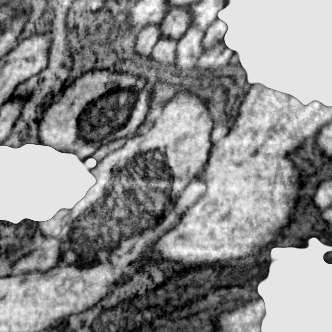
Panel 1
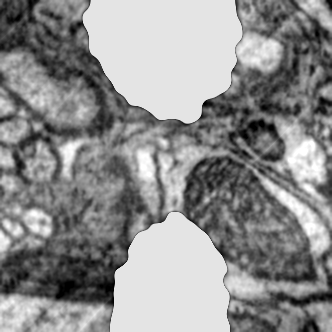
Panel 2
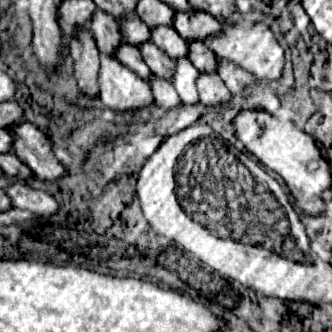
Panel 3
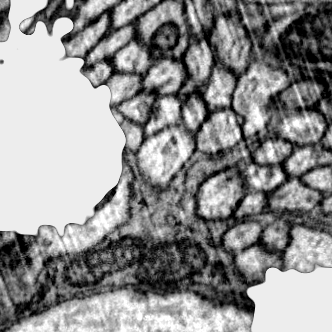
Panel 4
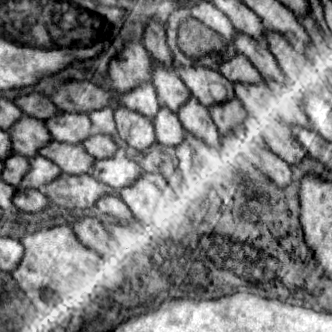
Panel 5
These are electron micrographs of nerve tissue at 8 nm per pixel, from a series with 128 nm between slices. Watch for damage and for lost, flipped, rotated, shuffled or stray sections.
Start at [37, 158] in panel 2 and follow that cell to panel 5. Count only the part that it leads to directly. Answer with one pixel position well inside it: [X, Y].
[148, 201]

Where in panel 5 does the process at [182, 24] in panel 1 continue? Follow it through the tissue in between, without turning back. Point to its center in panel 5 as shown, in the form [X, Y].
[279, 137]

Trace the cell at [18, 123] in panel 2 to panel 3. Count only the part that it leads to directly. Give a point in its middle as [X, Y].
[1, 115]

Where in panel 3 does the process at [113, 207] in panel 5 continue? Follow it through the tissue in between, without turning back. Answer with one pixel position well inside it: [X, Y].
[9, 165]

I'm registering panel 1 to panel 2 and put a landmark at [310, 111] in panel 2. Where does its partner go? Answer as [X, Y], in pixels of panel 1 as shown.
[40, 103]

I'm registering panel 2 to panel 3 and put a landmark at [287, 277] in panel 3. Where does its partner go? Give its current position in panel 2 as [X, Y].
[315, 303]

